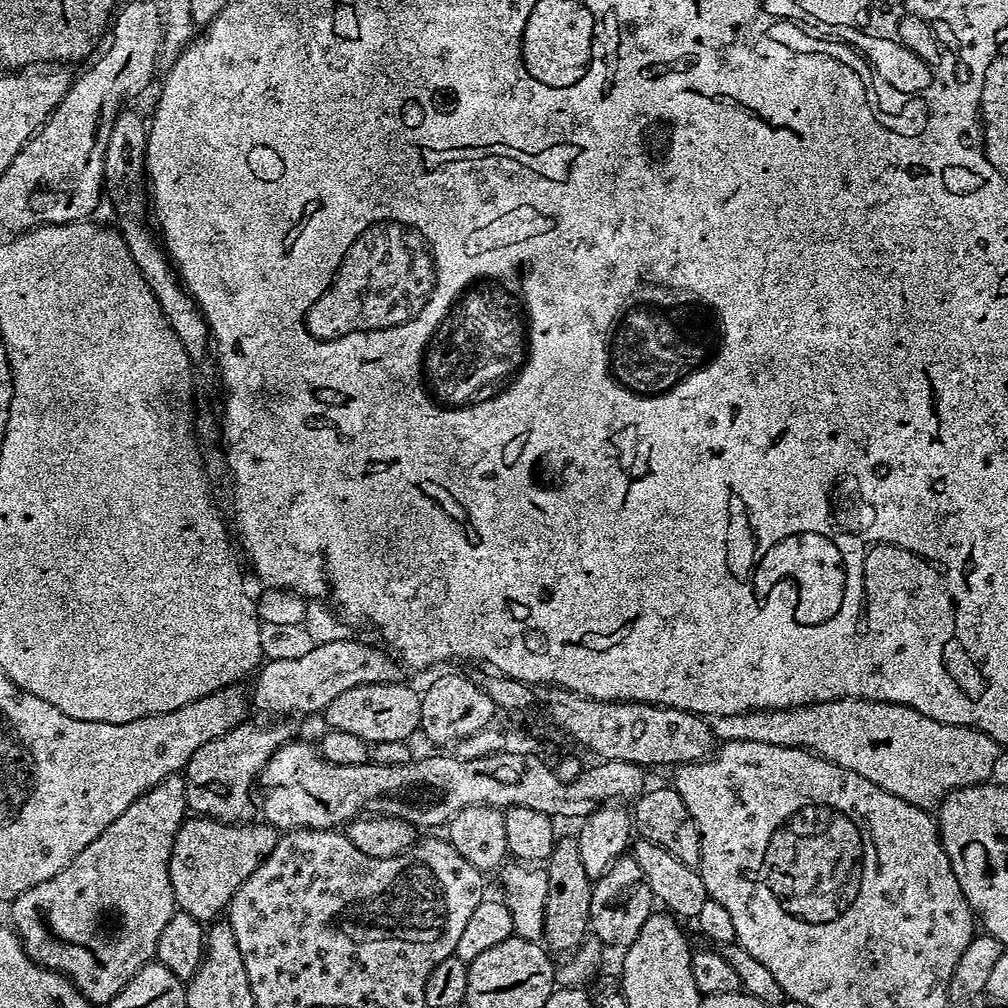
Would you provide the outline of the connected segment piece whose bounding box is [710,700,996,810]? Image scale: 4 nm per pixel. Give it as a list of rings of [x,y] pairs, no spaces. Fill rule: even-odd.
[[[821,700],[815,704],[802,704],[798,708],[770,708],[767,710],[753,710],[742,714],[730,714],[729,716],[713,716],[710,720],[713,737],[717,741],[745,740],[746,742],[770,742],[774,746],[794,746],[795,748],[807,748],[809,752],[816,753],[817,756],[832,760],[838,766],[846,770],[854,770],[854,774],[862,774],[862,778],[870,778],[874,786],[882,786],[890,794],[910,802],[914,806],[925,810],[939,805],[948,792],[953,792],[955,788],[965,788],[971,784],[983,784],[991,781],[994,761],[992,760],[992,743],[995,742],[990,734],[980,731],[979,728],[970,728],[966,724],[947,724],[946,722],[936,722],[934,718],[926,718],[926,714],[918,714],[910,706],[901,704],[887,704],[877,700]]]

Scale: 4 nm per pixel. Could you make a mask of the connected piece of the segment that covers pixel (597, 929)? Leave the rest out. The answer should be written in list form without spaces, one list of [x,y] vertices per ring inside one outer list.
[[[625,854],[619,856],[613,864],[594,881],[590,898],[590,932],[601,945],[613,944],[617,950],[632,944],[642,930],[646,918],[654,911],[654,897],[646,878],[642,874],[642,866],[636,859]]]

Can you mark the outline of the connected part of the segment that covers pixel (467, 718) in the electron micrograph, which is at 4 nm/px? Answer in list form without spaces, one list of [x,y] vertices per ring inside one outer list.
[[[448,672],[440,676],[428,689],[423,689],[420,697],[422,714],[419,731],[432,744],[448,744],[451,740],[463,742],[468,736],[478,734],[493,723],[492,715],[498,709],[492,701],[492,693],[487,687],[479,688],[468,676],[455,676]]]

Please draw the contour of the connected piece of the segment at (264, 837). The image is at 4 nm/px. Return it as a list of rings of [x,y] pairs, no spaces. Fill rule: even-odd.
[[[193,815],[181,824],[168,859],[170,886],[179,911],[201,922],[212,922],[219,912],[221,915],[227,909],[238,886],[254,872],[278,839],[277,829],[267,823],[248,823],[252,822],[226,824],[208,816]]]

